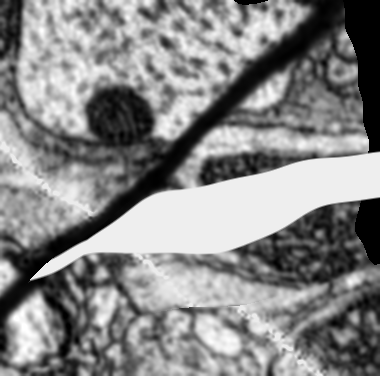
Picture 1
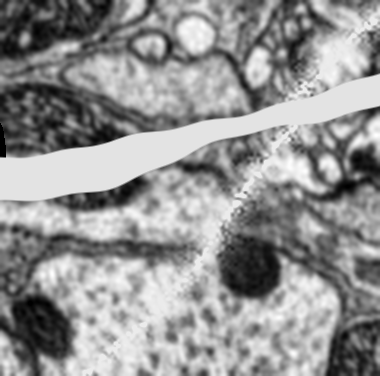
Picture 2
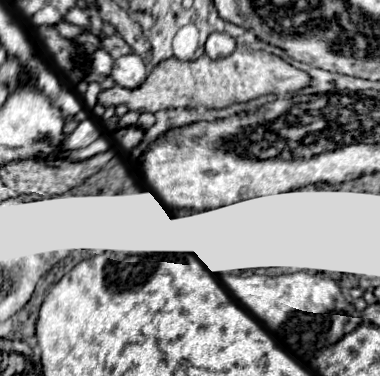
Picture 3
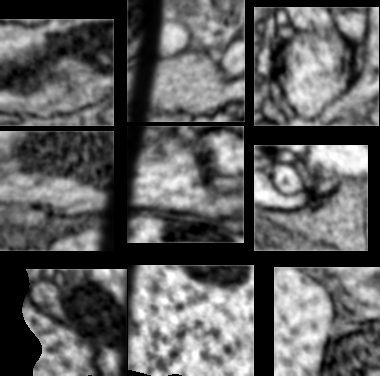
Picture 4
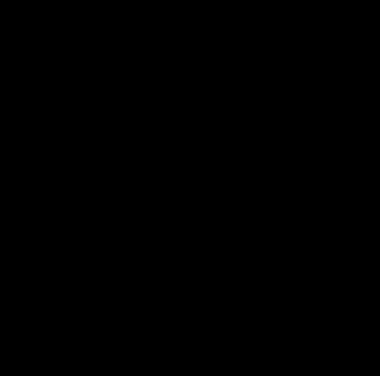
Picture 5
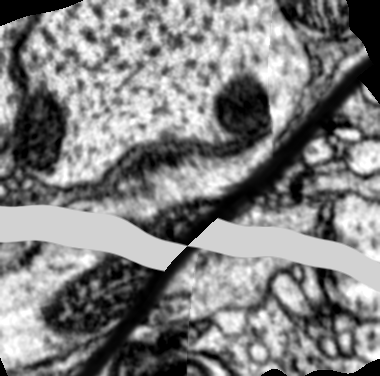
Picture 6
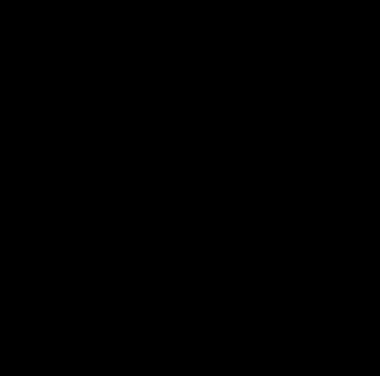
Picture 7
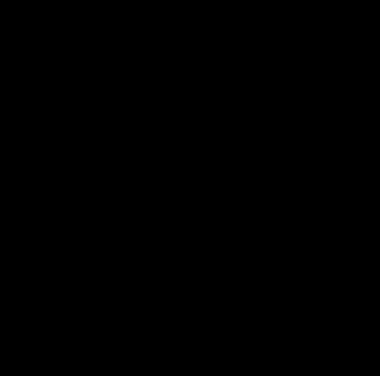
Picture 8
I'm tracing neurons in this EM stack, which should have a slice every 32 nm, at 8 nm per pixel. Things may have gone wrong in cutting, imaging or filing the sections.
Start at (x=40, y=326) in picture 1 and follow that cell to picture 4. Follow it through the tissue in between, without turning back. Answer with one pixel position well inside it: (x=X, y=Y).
(x=312, y=70)

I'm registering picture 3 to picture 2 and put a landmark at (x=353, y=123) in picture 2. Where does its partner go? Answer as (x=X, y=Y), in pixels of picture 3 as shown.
(x=61, y=96)

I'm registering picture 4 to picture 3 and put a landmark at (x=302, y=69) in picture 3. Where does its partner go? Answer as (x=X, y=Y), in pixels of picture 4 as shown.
(x=101, y=107)

